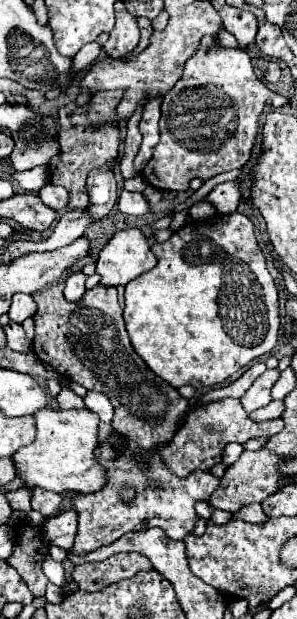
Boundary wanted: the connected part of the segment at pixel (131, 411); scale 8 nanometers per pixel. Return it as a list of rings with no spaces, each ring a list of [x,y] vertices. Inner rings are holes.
[[[54,283],[34,293],[32,299],[38,305],[38,311],[32,317],[36,327],[32,345],[38,359],[66,375],[70,381],[84,385],[88,391],[108,395],[114,405],[112,427],[126,439],[138,443],[142,449],[168,443],[190,403],[172,385],[150,371],[140,355],[134,353],[116,299],[116,289],[96,285],[86,291],[78,303],[66,303],[62,283]]]

